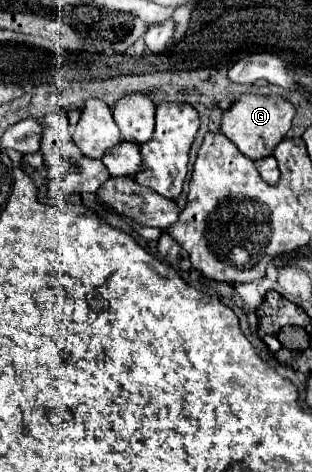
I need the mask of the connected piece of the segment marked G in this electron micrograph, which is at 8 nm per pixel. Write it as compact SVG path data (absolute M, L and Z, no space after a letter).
M241 94L237 102L229 110L223 112L223 122L221 122L221 132L251 160L265 158L273 154L273 148L283 140L283 136L291 128L291 118L293 118L293 104L279 94Z

